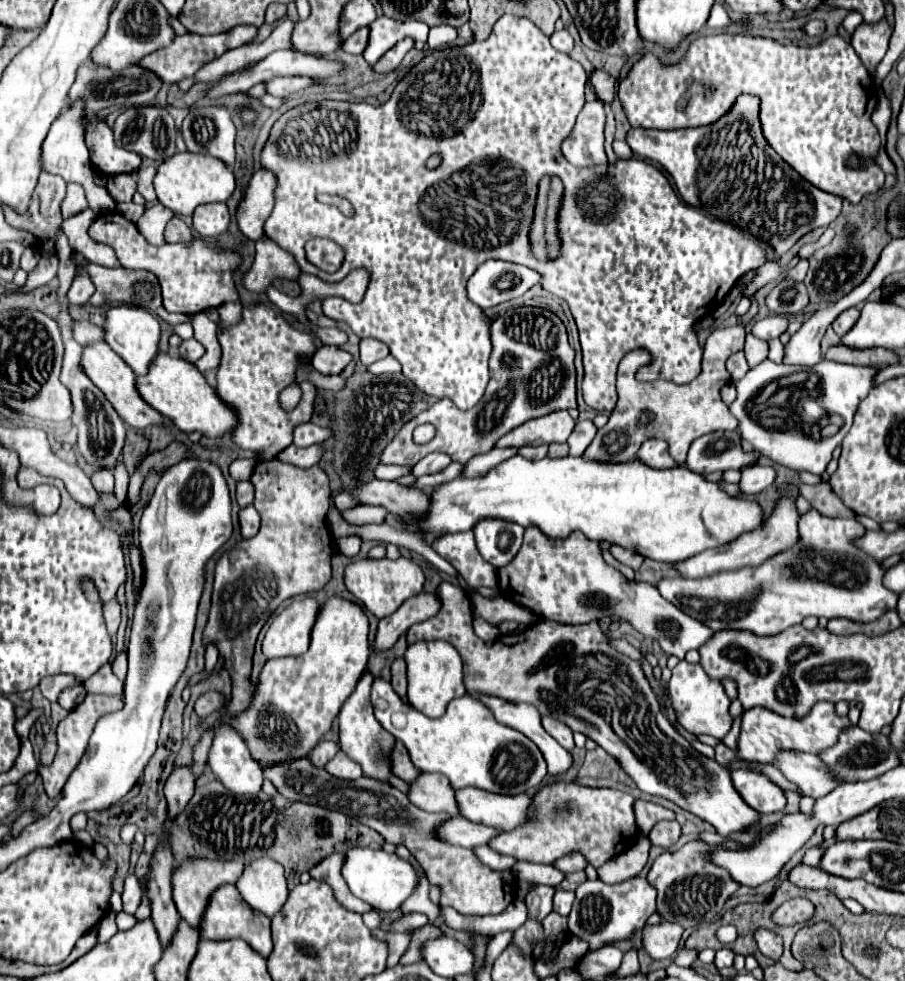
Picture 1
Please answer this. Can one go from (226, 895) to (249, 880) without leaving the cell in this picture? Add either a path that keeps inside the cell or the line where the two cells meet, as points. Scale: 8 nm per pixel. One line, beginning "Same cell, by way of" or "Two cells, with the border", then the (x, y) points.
Two cells, with the border (235, 884), (242, 899), (254, 911), (259, 911), (266, 915), (266, 917), (271, 918)

